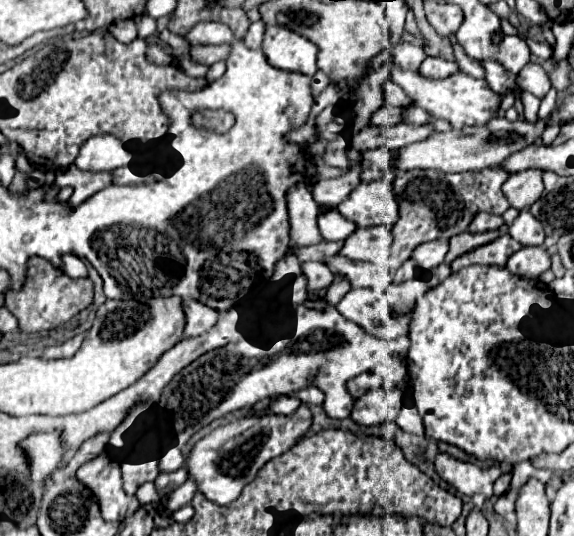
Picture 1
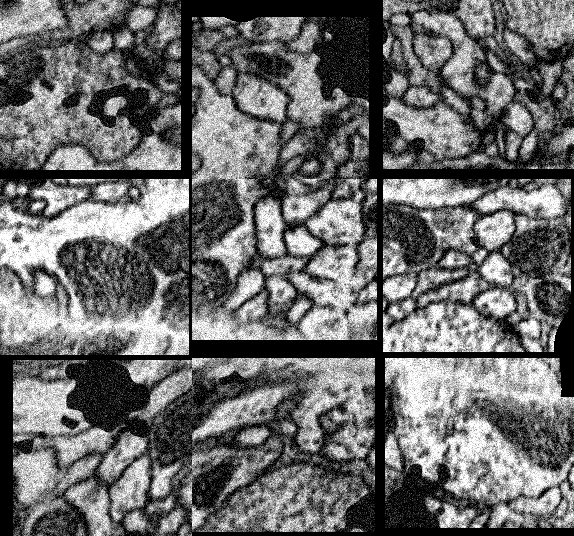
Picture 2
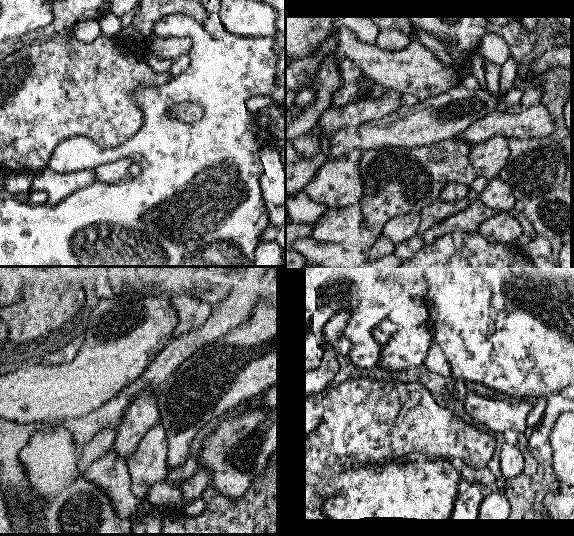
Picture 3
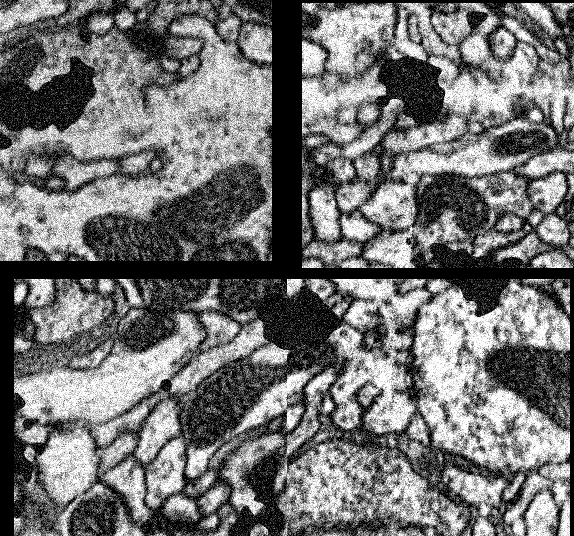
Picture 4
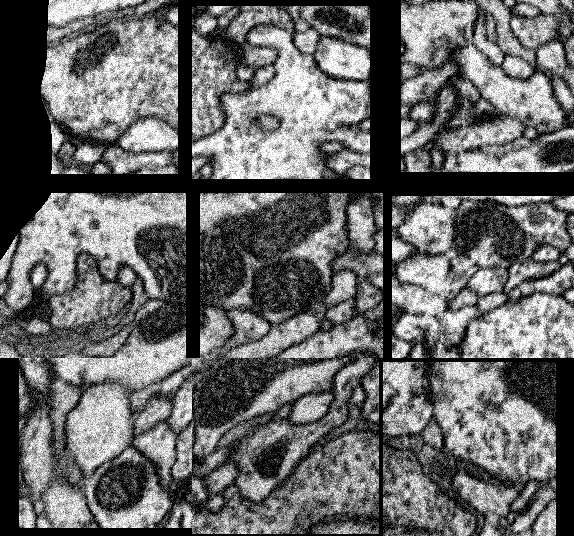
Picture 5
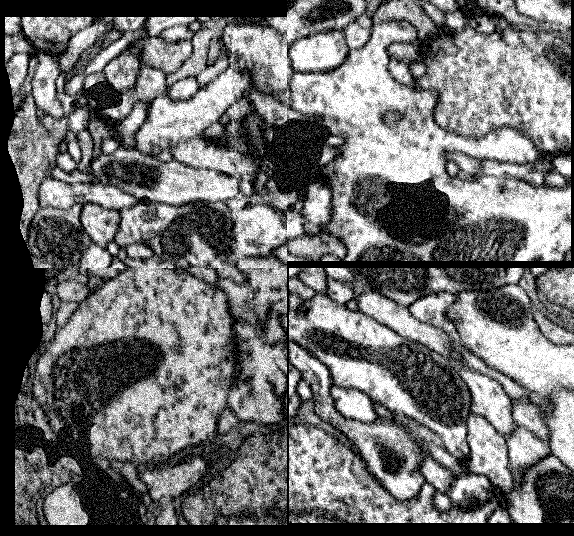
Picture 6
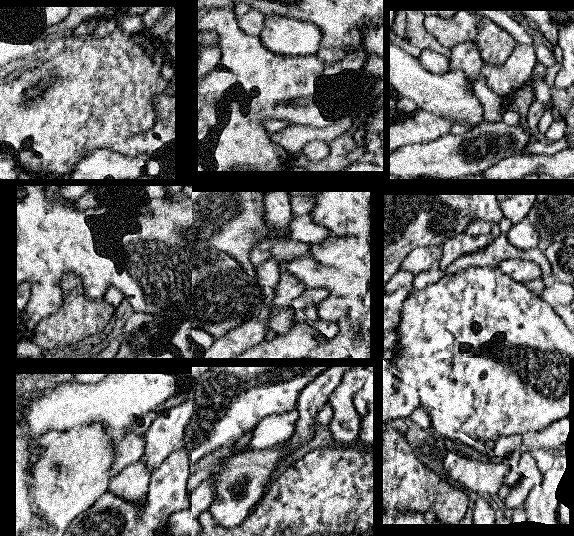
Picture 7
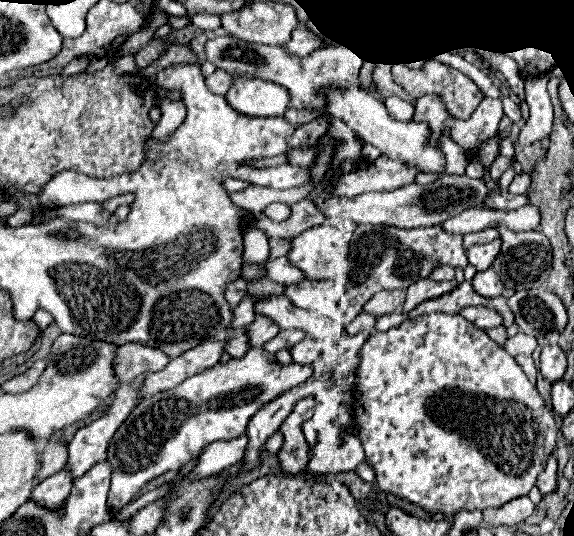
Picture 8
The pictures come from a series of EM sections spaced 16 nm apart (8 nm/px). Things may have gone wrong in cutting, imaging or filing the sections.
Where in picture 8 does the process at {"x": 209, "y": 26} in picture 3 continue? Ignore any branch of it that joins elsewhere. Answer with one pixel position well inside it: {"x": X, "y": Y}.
{"x": 220, "y": 81}

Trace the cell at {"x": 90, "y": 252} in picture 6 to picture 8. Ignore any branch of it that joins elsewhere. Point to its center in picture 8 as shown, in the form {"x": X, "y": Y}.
{"x": 487, "y": 284}

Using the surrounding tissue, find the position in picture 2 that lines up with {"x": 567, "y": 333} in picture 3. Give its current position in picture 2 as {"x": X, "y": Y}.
{"x": 524, "y": 445}

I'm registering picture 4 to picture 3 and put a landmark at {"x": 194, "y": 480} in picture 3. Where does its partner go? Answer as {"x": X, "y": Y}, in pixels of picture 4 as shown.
{"x": 210, "y": 495}

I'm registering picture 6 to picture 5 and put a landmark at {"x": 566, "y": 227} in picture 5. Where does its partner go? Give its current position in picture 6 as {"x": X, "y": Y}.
{"x": 120, "y": 224}

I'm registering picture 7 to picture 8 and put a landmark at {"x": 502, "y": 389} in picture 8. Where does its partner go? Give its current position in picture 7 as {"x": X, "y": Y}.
{"x": 544, "y": 340}

